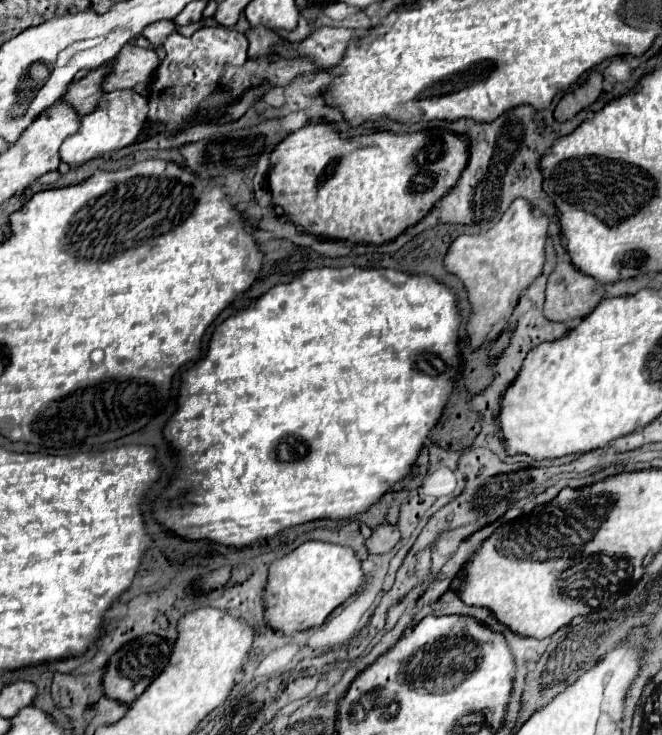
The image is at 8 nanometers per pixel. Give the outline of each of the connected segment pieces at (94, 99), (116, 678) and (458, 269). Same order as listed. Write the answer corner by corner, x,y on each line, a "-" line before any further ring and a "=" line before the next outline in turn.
111,62
107,66
101,66
99,70
95,70
95,74
87,74
81,80
71,82
71,86
67,90
67,98
63,98
63,100
69,100
71,106
75,106
75,110
79,110
79,114
91,114
97,108
101,96
105,94
101,88
101,82
107,78
109,70
111,70
=
147,634
125,644
121,650
117,650
111,656
107,664
107,674
103,676
103,688
105,688
107,698
131,704
165,670
165,666
169,664
169,658
171,658
171,642
167,642
165,638
157,634
=
517,198
493,228
481,234
457,236
451,244
445,268
457,274
469,292
469,302
473,306
473,316
467,324
471,348
479,348
485,340
493,340
505,330
519,296
543,272
547,228
549,214
541,212
537,216
531,202

